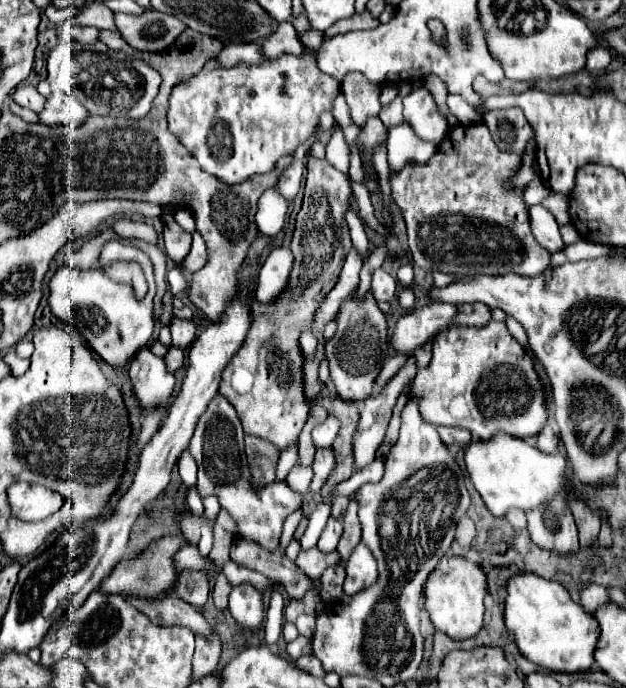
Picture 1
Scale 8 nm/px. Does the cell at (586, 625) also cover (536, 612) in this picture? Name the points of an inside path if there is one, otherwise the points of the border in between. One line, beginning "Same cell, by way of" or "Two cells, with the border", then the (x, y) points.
Same cell, by way of (544, 629)

